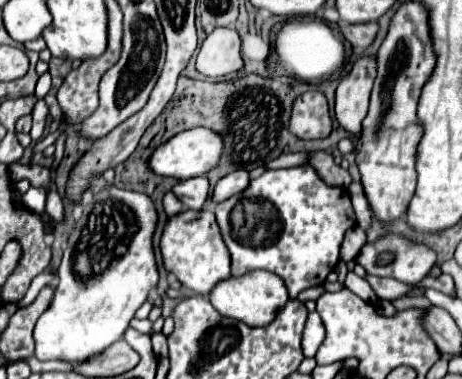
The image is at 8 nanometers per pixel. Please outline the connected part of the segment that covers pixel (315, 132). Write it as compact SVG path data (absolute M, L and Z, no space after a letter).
M307 90L293 102L289 132L301 140L323 140L331 134L333 120L323 92Z

